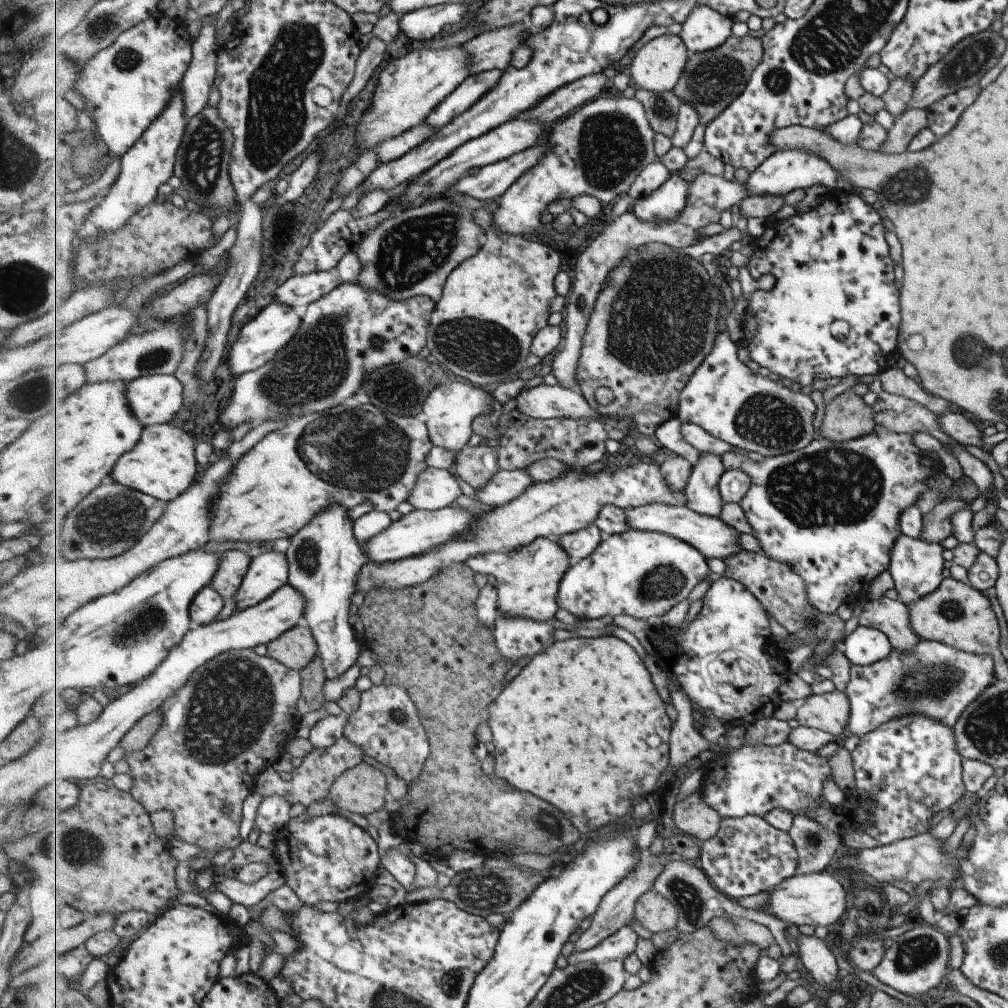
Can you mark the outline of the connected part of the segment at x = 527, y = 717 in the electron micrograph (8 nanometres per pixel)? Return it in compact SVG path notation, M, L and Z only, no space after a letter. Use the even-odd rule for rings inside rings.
M614 636L571 637L564 641L554 642L542 653L535 655L520 670L519 674L507 684L505 690L490 704L489 710L490 719L487 724L492 730L492 742L495 746L495 774L511 783L513 787L534 794L547 800L549 804L557 806L580 832L585 832L585 834L597 832L599 828L609 828L609 824L617 824L617 820L625 820L626 814L634 814L633 805L644 799L644 796L653 796L653 792L657 792L657 784L661 784L661 774L670 766L670 751L672 749L670 744L675 722L669 720L669 716L665 712L665 702L659 696L659 692L651 680L651 674L645 668L639 654L635 652L635 648ZM651 734L657 734L661 740L660 745L655 749L645 746L645 742L643 742Z

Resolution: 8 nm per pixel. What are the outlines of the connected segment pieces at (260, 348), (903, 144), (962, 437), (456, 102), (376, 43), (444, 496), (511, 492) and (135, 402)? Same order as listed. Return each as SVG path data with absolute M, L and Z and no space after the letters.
M273 302L263 308L250 323L241 329L239 338L229 347L227 355L229 355L231 370L236 375L244 375L246 372L265 366L292 342L301 323L303 320L297 317L297 312L293 310L293 307Z
M907 109L900 115L895 116L891 128L886 132L887 145L889 148L881 148L877 151L883 151L884 153L889 150L891 153L902 153L908 148L910 140L918 134L921 129L925 129L927 124L926 112L921 109Z
M945 412L939 417L941 430L955 442L964 446L977 446L980 448L982 431L975 427L968 416L958 412Z
M493 70L493 72L483 72L477 76L469 76L459 90L455 90L448 96L428 117L427 122L432 127L443 128L447 126L457 116L468 111L479 99L482 99L491 86L497 84L497 80L503 78L505 72Z
M373 35L368 45L359 55L355 78L344 94L342 105L351 102L367 86L367 82L371 80L375 70L383 64L385 50L387 50L387 44L384 40Z
M429 467L428 470L425 470L420 474L419 482L412 490L411 495L408 496L407 501L415 509L436 511L444 509L445 507L450 507L461 494L463 494L463 492L461 492L461 486L459 486L457 478L453 476L453 473L449 469Z
M523 469L501 470L485 487L475 489L476 498L479 502L498 507L519 498L534 482L534 478Z
M147 375L127 382L128 404L145 427L168 423L183 404L183 386L172 375Z

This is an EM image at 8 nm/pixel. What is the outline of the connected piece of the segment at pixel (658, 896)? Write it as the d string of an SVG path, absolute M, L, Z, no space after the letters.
M646 892L636 904L638 922L651 933L675 928L679 914L675 904L660 892Z

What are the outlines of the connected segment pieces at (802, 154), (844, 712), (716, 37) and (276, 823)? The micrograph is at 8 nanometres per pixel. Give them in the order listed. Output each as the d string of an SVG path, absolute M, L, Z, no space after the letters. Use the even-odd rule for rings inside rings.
M775 150L755 172L749 174L746 187L751 197L765 197L777 195L785 197L797 189L807 189L811 186L823 185L829 190L835 189L838 174L824 160L807 151L779 151Z
M833 690L820 695L811 695L799 703L796 719L799 724L842 737L851 714L847 694Z
M709 5L697 7L682 24L679 33L692 53L712 51L729 40L733 34L733 20Z
M279 795L264 797L260 802L253 828L276 836L292 819L291 806L292 804L285 797Z

